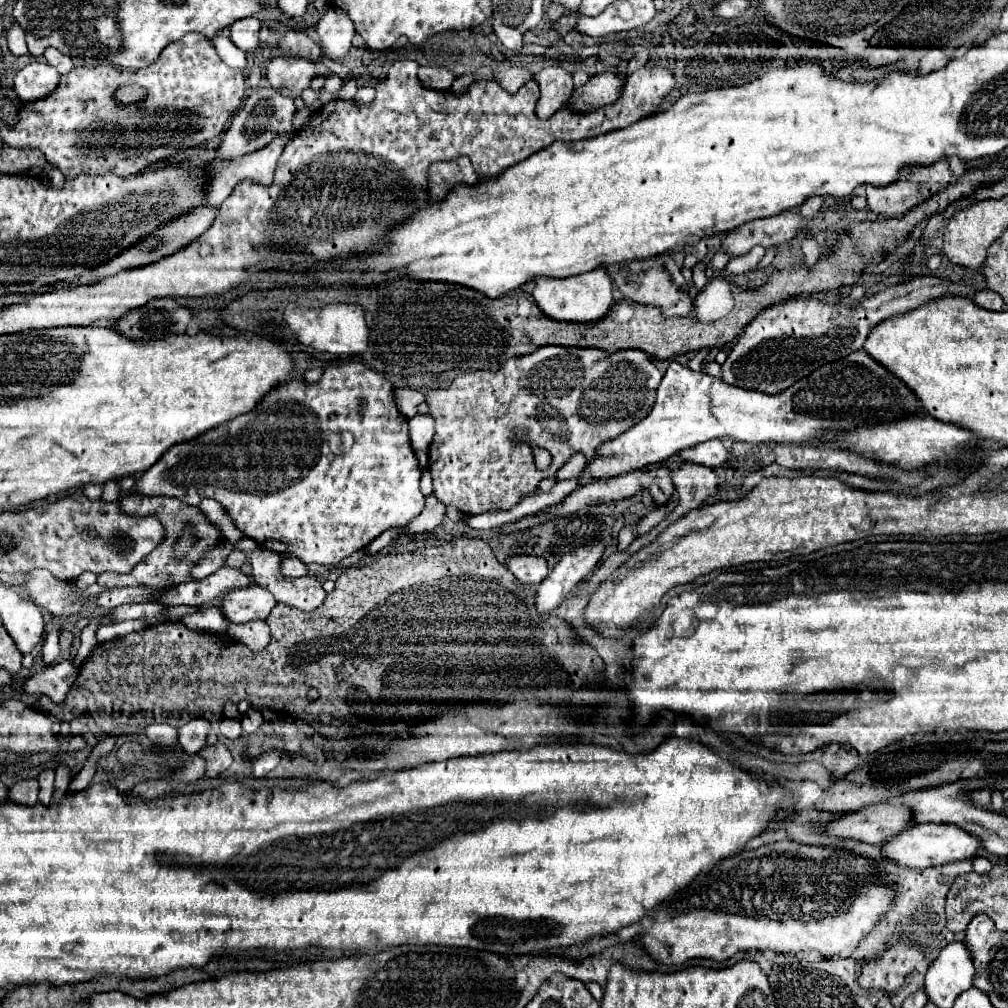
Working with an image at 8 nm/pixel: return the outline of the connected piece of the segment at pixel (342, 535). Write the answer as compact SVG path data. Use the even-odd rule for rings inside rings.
M348 361L344 365L332 365L326 367L320 381L316 383L308 383L300 377L294 377L290 381L284 381L276 387L272 387L272 391L268 391L268 395L264 395L264 399L260 399L260 403L256 403L256 407L248 413L248 415L240 415L236 419L232 419L232 423L222 423L220 427L214 427L212 431L206 431L204 435L198 435L196 439L190 439L188 443L178 443L176 447L170 447L146 473L142 473L142 477L136 483L136 491L142 495L164 495L164 497L176 497L188 505L200 505L200 501L204 497L212 497L218 503L222 503L222 507L228 511L230 519L234 521L234 525L250 539L254 539L258 545L262 545L264 549L276 551L280 555L296 555L298 559L302 559L304 563L320 563L320 565L336 565L340 563L344 557L352 555L354 551L364 549L372 539L376 539L380 533L394 529L394 527L406 527L414 517L418 517L424 509L424 495L420 493L420 469L418 469L418 459L414 455L414 449L408 441L408 419L398 411L396 403L394 403L394 385L380 373L364 367L358 361ZM336 433L352 433L354 441L352 447L348 451L342 453L334 453L328 445L330 437Z

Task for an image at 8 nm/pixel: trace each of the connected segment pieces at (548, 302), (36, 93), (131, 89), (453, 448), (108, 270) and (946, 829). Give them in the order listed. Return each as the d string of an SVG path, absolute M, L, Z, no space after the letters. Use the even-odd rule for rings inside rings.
M598 267L588 273L580 273L566 279L552 279L552 277L538 277L536 289L532 293L536 305L544 315L550 319L562 319L568 323L598 323L612 307L612 279L608 277L604 267Z
M36 60L22 69L22 73L16 73L14 91L22 99L22 103L30 103L36 99L48 97L60 79L60 73L48 65L48 63Z
M120 85L114 93L114 99L118 101L118 105L136 105L146 99L146 91L136 85Z
M556 345L538 347L530 355L508 359L500 371L460 373L448 389L426 393L428 413L436 421L434 441L428 449L436 499L444 505L458 507L466 515L478 515L490 509L510 509L524 495L534 493L542 477L554 475L572 453L582 451L590 459L600 443L644 419L654 405L660 379L662 373L644 351L630 349L606 353L600 349ZM514 427L528 427L530 441L520 445L512 443L510 433ZM534 447L546 449L552 455L552 463L546 471L536 469Z
M210 207L196 209L196 211L188 213L188 215L184 215L182 219L176 219L176 221L172 221L172 223L160 227L154 235L142 239L138 245L126 249L124 253L120 253L120 255L114 257L112 261L108 261L108 263L104 263L104 265L100 265L100 267L96 267L96 269L92 269L92 273L98 275L98 277L110 277L110 275L114 275L114 273L118 273L118 271L128 271L128 269L142 267L142 265L148 265L148 263L152 263L152 261L164 259L166 255L172 255L172 253L184 249L188 243L192 243L192 239L196 239L198 235L202 235L202 233L214 223L214 219L216 219L216 215L212 213Z
M918 823L918 825L910 825L904 831L900 831L900 835L892 837L890 841L884 841L882 845L882 857L894 861L896 865L902 867L916 867L916 869L924 869L924 867L938 867L950 861L962 861L962 859L972 859L974 855L978 855L978 851L982 849L980 841L962 831L956 825L936 825L936 823Z

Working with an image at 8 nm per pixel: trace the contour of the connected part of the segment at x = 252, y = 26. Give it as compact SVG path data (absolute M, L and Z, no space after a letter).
M246 17L230 25L230 41L242 51L254 51L258 47L260 21L256 17Z

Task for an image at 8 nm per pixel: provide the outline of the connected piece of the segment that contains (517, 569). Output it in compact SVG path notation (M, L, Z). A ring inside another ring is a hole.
M512 555L504 563L518 579L526 585L540 585L548 575L548 565L542 557L532 555Z

